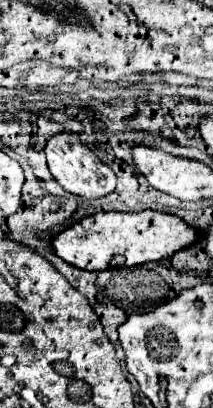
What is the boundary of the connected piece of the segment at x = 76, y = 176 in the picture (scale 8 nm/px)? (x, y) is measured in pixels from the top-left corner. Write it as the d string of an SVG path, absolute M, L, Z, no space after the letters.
M60 132L52 136L46 144L46 158L54 180L70 194L82 198L100 198L114 192L116 188L116 174L106 164L102 164L98 156L88 146L84 146L74 132Z

